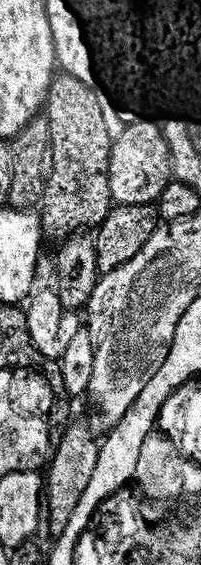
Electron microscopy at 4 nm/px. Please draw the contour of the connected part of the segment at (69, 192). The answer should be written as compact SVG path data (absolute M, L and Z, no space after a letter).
M59 73L47 90L45 114L51 134L52 163L41 204L41 231L58 241L98 227L113 206L107 176L113 137L105 129L101 95L95 89L90 83L77 81L77 77Z

